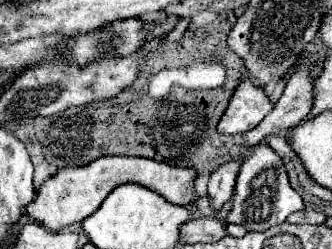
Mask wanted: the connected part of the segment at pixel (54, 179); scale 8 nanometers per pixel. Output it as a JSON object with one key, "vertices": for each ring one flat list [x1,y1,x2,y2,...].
{"vertices":[[102,156,98,160,92,160,86,166,68,166,58,170,54,176,50,176,40,190,36,192,36,198,32,204,26,206,26,214,40,222,44,228,52,232,60,232,64,226,82,222,86,216,94,214,98,206,104,202,104,198,120,184,136,182,146,188,152,188,154,192,160,192,170,202,176,204,192,204,200,196,196,192,188,192,188,188,194,184,196,172,192,168,176,168,164,162,148,160,148,158,128,158,128,156]]}

